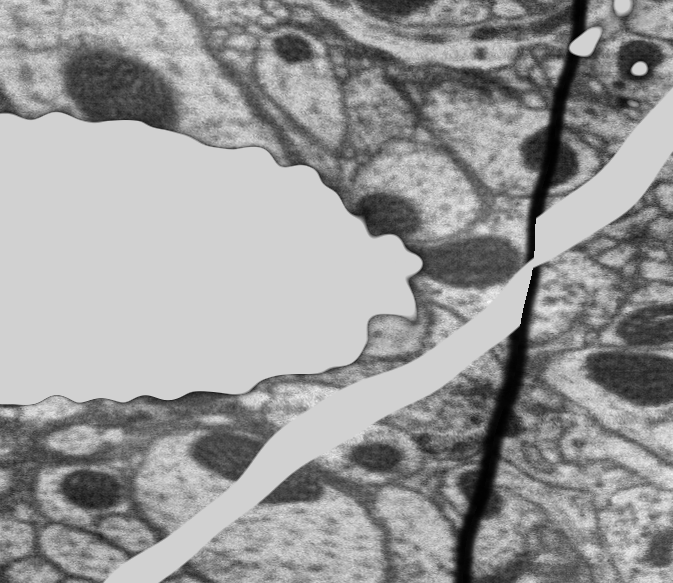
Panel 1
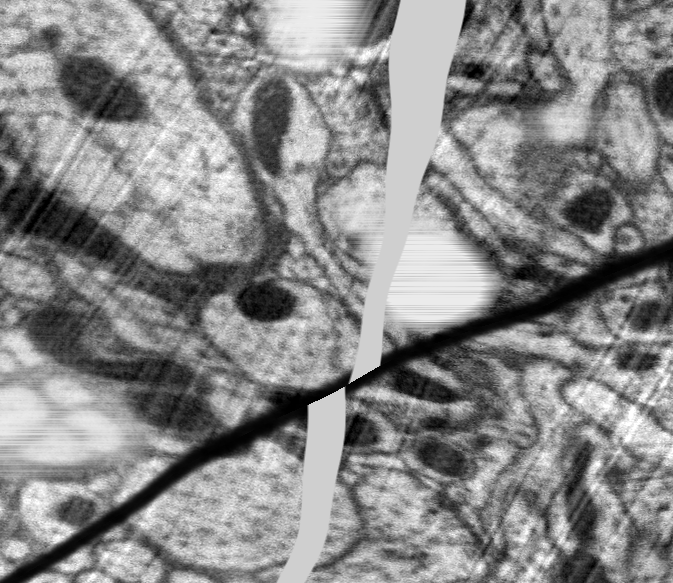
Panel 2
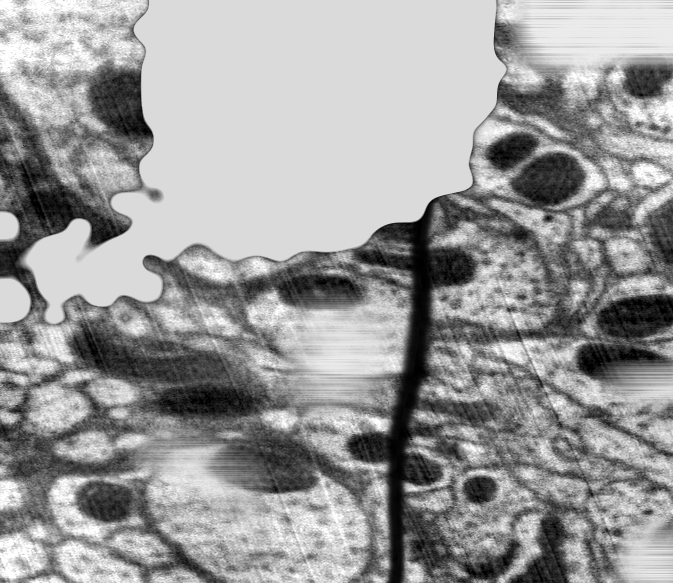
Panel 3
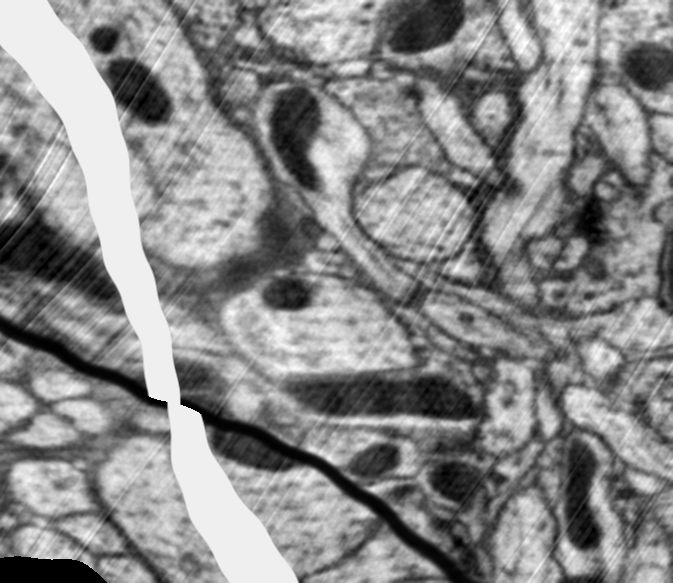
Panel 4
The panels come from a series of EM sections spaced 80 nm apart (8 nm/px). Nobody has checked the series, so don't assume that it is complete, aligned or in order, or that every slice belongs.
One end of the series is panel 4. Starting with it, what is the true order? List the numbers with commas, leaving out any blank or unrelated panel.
4, 2, 3, 1

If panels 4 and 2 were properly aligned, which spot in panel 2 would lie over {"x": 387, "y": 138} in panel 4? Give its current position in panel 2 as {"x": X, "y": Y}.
{"x": 345, "y": 139}

